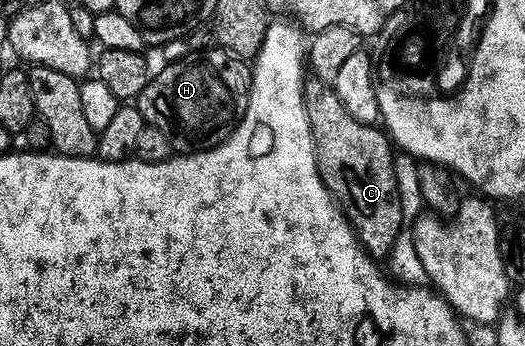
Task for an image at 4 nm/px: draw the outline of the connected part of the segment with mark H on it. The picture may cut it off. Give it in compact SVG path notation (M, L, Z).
M189 60L166 64L166 69L148 82L135 101L145 116L144 124L163 131L181 155L218 149L239 124L239 105L237 109L228 83L207 62Z

